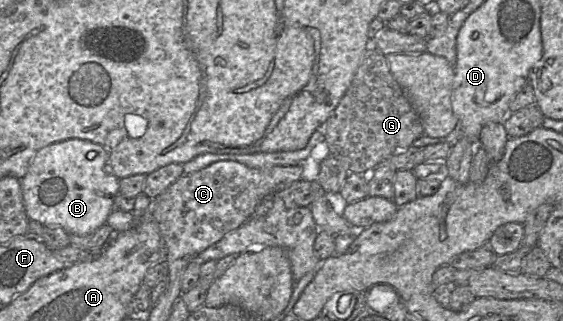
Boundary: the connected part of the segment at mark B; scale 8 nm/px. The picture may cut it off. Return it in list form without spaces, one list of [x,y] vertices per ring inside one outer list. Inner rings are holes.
[[[68,139],[53,143],[38,150],[31,160],[28,171],[26,172],[25,176],[20,180],[22,197],[28,218],[30,220],[41,223],[43,226],[59,226],[69,234],[89,234],[100,228],[102,225],[106,224],[108,216],[115,209],[114,200],[117,194],[119,194],[120,185],[120,179],[118,179],[115,175],[108,171],[108,160],[109,157],[107,155],[107,152],[105,152],[102,146],[87,140]]]

